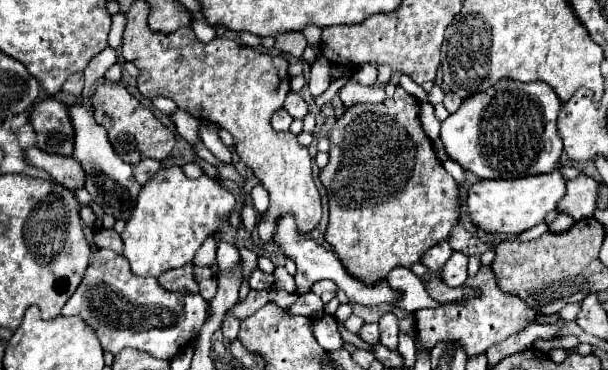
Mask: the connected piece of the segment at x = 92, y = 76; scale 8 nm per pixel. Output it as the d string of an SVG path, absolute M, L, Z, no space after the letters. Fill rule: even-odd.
M111 47L103 49L99 55L95 55L95 57L89 61L89 65L85 67L85 84L82 91L82 100L84 103L91 97L90 90L91 87L93 87L93 83L95 83L97 79L101 79L103 73L105 73L113 63L117 63L117 57L115 57L115 49L111 49Z

